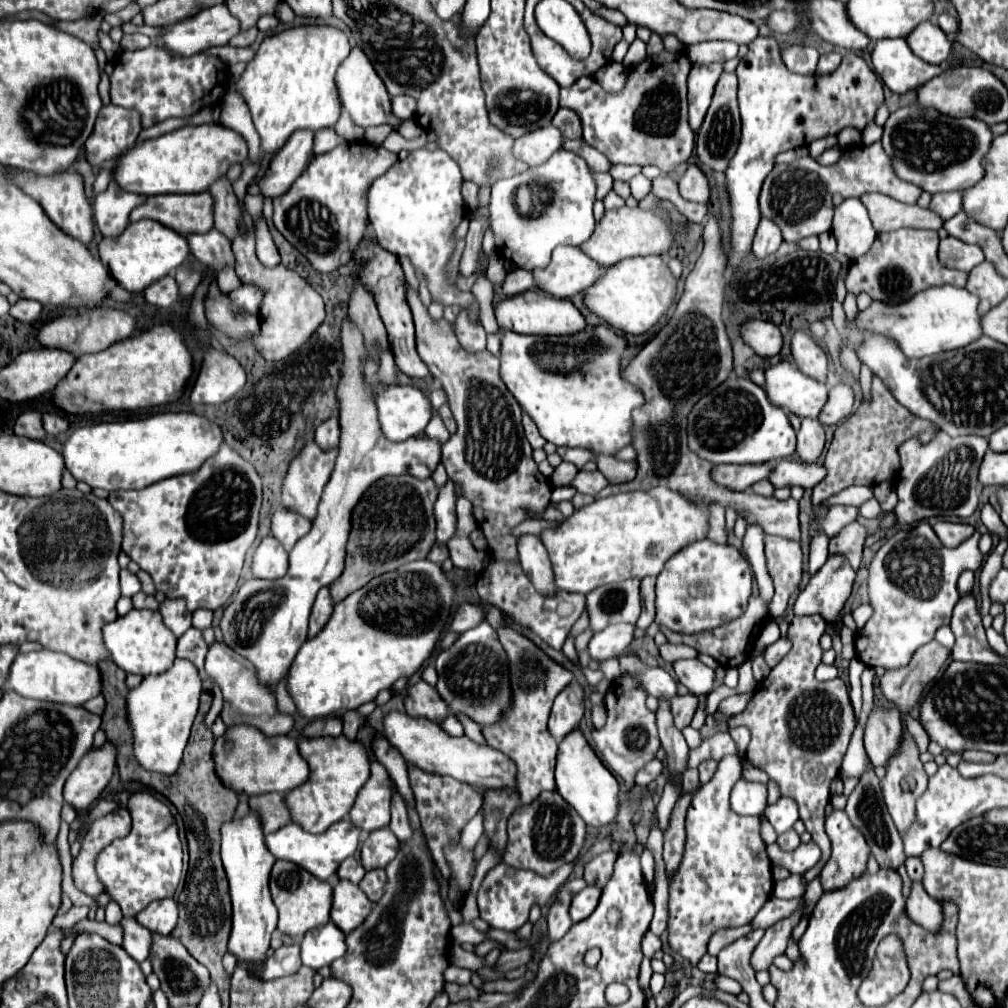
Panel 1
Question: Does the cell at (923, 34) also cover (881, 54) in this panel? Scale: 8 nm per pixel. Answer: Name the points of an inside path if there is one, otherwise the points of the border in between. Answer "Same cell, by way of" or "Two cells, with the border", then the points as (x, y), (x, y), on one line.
Two cells, with the border (905, 39), (911, 52), (917, 58), (927, 62), (927, 64), (937, 65), (946, 61), (951, 62)

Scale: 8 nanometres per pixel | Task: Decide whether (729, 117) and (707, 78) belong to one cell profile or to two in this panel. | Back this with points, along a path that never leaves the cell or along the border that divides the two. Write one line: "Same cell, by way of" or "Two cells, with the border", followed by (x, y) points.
Two cells, with the border (696, 133), (701, 129), (701, 124), (711, 105), (717, 82), (724, 72)

